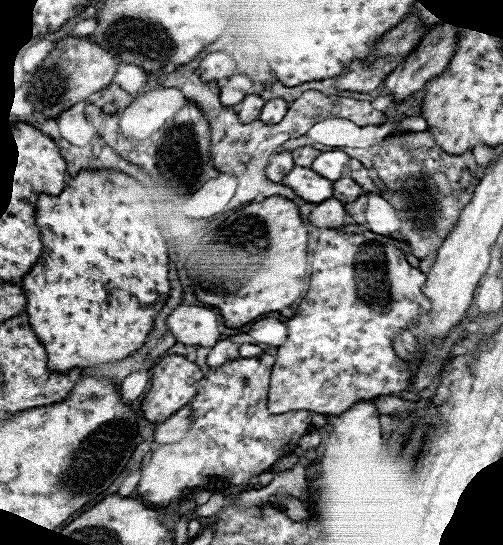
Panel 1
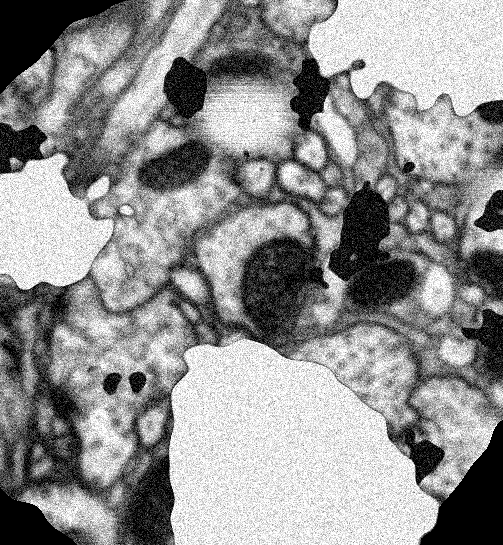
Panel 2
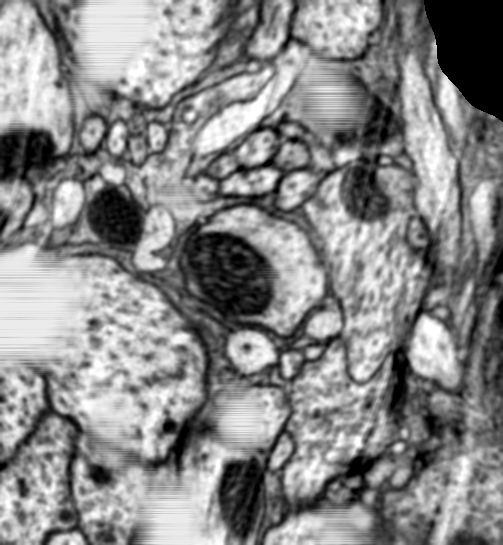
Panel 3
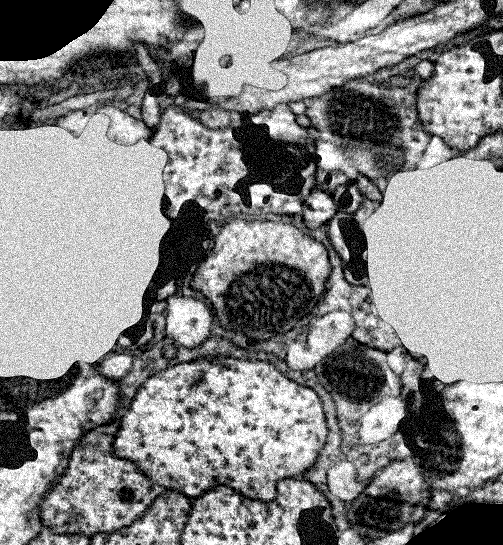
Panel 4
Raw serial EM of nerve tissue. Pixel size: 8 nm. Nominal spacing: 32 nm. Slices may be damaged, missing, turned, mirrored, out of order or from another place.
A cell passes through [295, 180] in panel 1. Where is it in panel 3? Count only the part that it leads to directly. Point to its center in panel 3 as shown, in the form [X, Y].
[260, 181]

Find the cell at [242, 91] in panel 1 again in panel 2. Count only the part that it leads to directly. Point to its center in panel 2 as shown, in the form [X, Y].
[417, 219]

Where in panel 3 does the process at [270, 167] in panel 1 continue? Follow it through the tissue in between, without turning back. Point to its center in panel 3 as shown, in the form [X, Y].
[205, 189]

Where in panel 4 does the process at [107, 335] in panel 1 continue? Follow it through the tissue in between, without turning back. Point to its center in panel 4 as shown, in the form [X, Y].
[213, 420]

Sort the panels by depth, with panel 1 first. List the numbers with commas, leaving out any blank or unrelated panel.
1, 2, 4, 3

